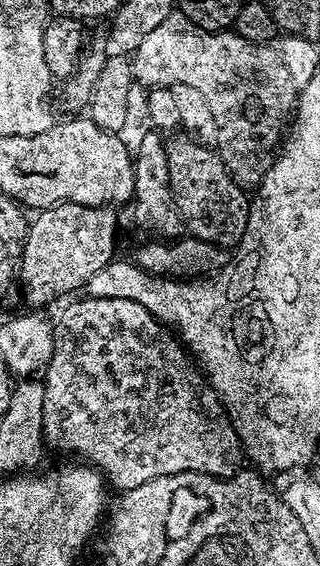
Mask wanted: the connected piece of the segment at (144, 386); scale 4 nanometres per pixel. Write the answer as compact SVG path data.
M82 297L79 303L68 304L59 313L53 326L54 352L50 357L50 362L44 368L46 377L44 377L43 382L42 433L47 444L50 445L51 443L58 451L67 451L70 454L67 456L77 457L93 467L94 470L102 472L105 482L111 488L118 487L119 492L136 489L136 485L144 485L144 481L152 481L156 477L164 477L172 473L203 471L206 475L211 475L217 479L229 479L231 475L238 474L244 463L244 448L238 439L234 422L226 414L226 406L223 405L218 392L210 386L210 380L196 366L195 360L188 354L187 348L163 324L158 322L157 317L148 313L148 309L144 309L144 305L127 299Z

